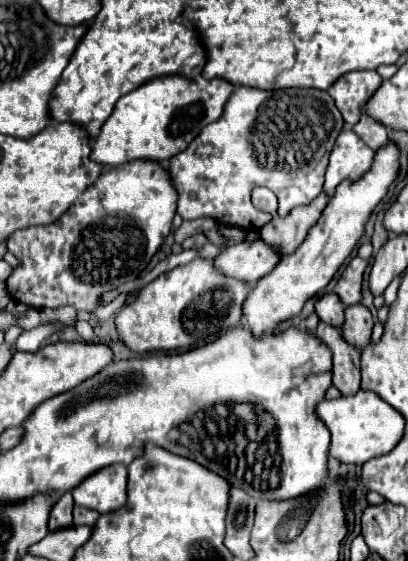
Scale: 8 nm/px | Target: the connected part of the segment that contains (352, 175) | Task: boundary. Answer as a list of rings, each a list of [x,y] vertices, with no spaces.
[[[342,130],[336,138],[336,148],[330,154],[330,164],[326,172],[324,192],[328,198],[334,196],[336,186],[342,180],[358,180],[362,178],[374,160],[374,150],[368,148],[354,130]]]

